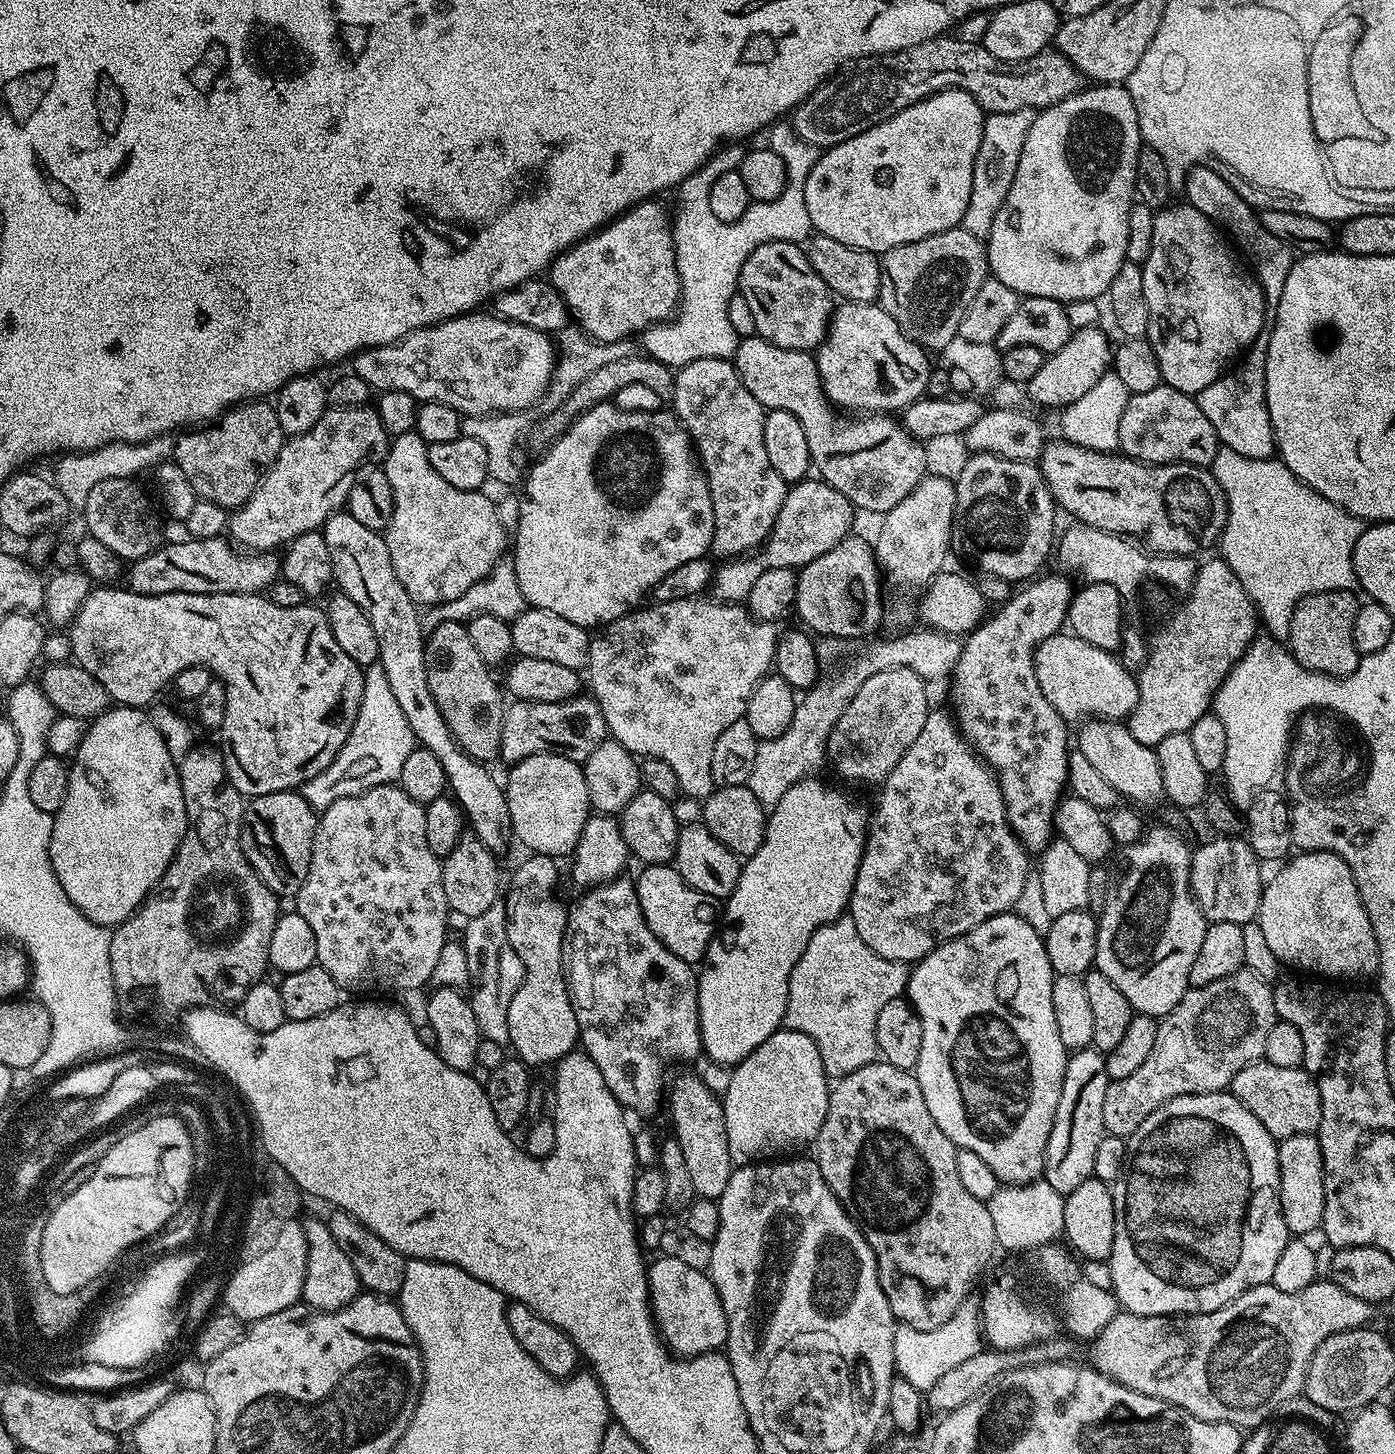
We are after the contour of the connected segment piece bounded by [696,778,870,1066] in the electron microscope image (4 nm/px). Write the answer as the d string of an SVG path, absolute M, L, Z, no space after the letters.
M805 778L799 780L794 786L790 786L790 790L786 790L782 799L767 813L768 824L764 827L762 846L758 846L753 856L743 861L738 886L734 886L731 896L727 897L722 908L722 927L708 944L708 955L699 969L696 985L698 986L698 1014L700 1015L700 1043L703 1055L705 1057L708 1055L716 1064L728 1064L727 1066L741 1064L750 1053L758 1050L758 1046L762 1046L762 1042L766 1042L766 1038L770 1038L770 1034L780 1031L790 994L790 974L798 958L802 958L810 938L819 928L834 922L848 912L848 901L852 898L852 884L856 881L858 866L864 854L864 844L868 841L870 816L867 811L864 813L862 805L856 804L854 797L847 796L842 789L835 788L832 784L823 784L822 781L816 779L820 778Z

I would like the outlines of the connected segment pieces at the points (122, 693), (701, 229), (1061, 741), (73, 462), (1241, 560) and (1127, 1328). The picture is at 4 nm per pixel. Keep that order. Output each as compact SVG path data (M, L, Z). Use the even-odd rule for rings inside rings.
M112 586L93 587L92 593L85 598L80 613L70 625L70 635L75 663L79 664L81 668L85 668L90 674L94 674L94 678L98 678L98 682L102 682L102 686L106 686L109 697L117 705L143 709L145 706L151 705L156 700L155 696L163 688L167 689L171 685L172 679L178 674L182 674L182 670L209 668L213 677L224 686L226 694L226 718L222 729L224 765L228 780L241 796L251 798L275 792L291 792L299 789L306 782L310 782L310 778L322 774L322 770L326 770L326 766L330 766L334 762L338 750L342 750L356 721L358 706L362 702L364 693L364 672L360 665L354 662L354 658L350 658L350 654L346 654L342 650L342 646L338 646L338 641L335 640L334 634L330 630L328 613L323 607L315 608L312 605L315 603L312 602L305 602L298 606L278 606L267 595L254 592L243 592L242 594L175 592L174 594L147 596L133 592L127 587L124 587L125 589L108 587Z
M788 122L771 125L766 135L767 147L772 148L786 166L786 186L778 198L757 200L749 204L742 218L722 222L710 214L705 185L700 185L700 172L690 174L678 186L675 193L676 212L674 208L671 226L680 279L680 302L674 318L662 324L653 324L642 333L642 348L648 359L662 362L673 370L702 358L732 360L736 355L738 337L734 326L730 326L726 310L730 306L730 298L737 295L740 271L746 258L750 258L750 254L754 254L754 250L766 242L800 244L813 235L804 191L806 178L810 178L810 170L814 170L820 159L821 149L798 138Z
M1040 574L1035 577L1030 583L1027 583L1021 590L1013 591L1010 599L1005 604L999 605L996 612L987 617L981 623L980 627L975 628L973 632L967 633L966 639L963 641L960 649L960 657L956 662L956 668L953 669L950 677L950 685L952 684L952 700L956 703L954 707L954 719L959 727L961 736L972 745L976 755L996 773L996 780L1000 784L1000 789L1004 795L1004 805L1006 806L1006 814L1013 832L1017 838L1024 843L1025 848L1029 853L1040 854L1045 851L1054 840L1054 825L1056 822L1056 810L1060 807L1062 797L1065 795L1068 788L1068 753L1070 745L1068 745L1068 728L1069 725L1058 714L1058 710L1054 710L1054 706L1050 706L1050 701L1046 699L1046 694L1042 694L1042 686L1038 682L1038 674L1036 673L1036 650L1040 643L1046 638L1056 635L1065 627L1068 619L1068 607L1074 595L1074 587L1067 580L1069 577L1064 576L1044 576Z
M165 433L154 439L144 440L140 444L130 444L124 441L116 441L104 444L94 451L81 453L65 453L56 466L56 474L52 476L55 484L62 490L62 494L74 508L82 508L90 496L91 490L98 486L99 482L109 481L111 478L134 478L138 474L159 464L165 463L173 457L176 451L176 436Z
M1221 446L1210 471L1218 486L1222 486L1228 503L1226 526L1218 541L1219 559L1226 561L1230 570L1238 574L1238 582L1242 582L1246 594L1250 594L1259 623L1271 639L1287 641L1292 615L1305 596L1314 592L1352 592L1357 587L1352 555L1358 538L1364 533L1365 521L1322 498L1322 494L1302 483L1279 458L1246 458L1238 454L1238 450Z
M1328 1278L1317 1279L1316 1283L1306 1286L1306 1290L1298 1290L1294 1294L1286 1294L1286 1290L1278 1290L1269 1282L1246 1290L1238 1298L1234 1298L1226 1306L1213 1312L1195 1312L1192 1316L1183 1314L1178 1316L1139 1316L1133 1312L1117 1311L1116 1317L1099 1332L1095 1340L1091 1341L1089 1348L1092 1349L1088 1352L1087 1363L1091 1367L1097 1368L1103 1376L1117 1380L1122 1386L1126 1386L1138 1394L1146 1394L1150 1398L1158 1398L1162 1402L1178 1406L1182 1410L1194 1414L1194 1418L1202 1418L1206 1422L1214 1422L1215 1424L1233 1424L1235 1428L1251 1430L1260 1424L1269 1423L1273 1419L1271 1416L1283 1404L1290 1403L1295 1396L1299 1397L1303 1393L1304 1379L1310 1358L1314 1354L1314 1350L1318 1350L1318 1346L1322 1346L1322 1342L1326 1342L1326 1338L1351 1328L1371 1325L1373 1323L1372 1312L1374 1312L1374 1305L1362 1298L1354 1298L1354 1294L1346 1294L1346 1290L1342 1290L1342 1286L1332 1283Z

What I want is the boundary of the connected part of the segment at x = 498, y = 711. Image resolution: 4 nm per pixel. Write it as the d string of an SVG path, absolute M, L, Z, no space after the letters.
M458 620L442 622L427 633L424 653L428 659L430 694L434 694L434 702L438 702L450 734L476 760L495 761L500 754L506 696L498 680L492 677L493 669L474 650L467 627Z

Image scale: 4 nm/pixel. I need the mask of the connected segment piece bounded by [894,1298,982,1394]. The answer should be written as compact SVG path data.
M968 1299L961 1308L938 1330L914 1330L914 1326L897 1323L894 1330L894 1362L895 1375L899 1379L910 1382L917 1393L927 1393L928 1389L947 1374L954 1366L966 1362L966 1358L974 1358L974 1354L982 1351L982 1321L980 1306L975 1299Z

